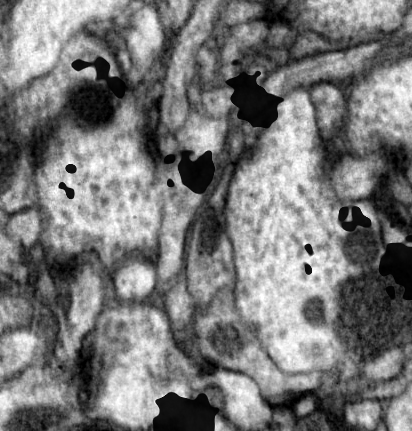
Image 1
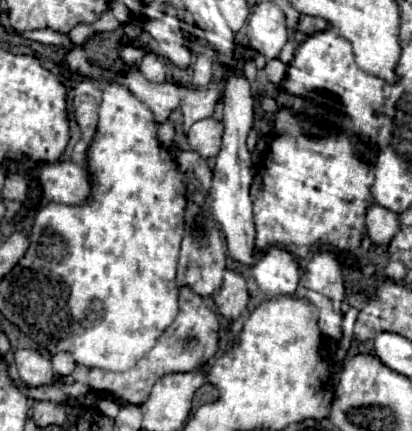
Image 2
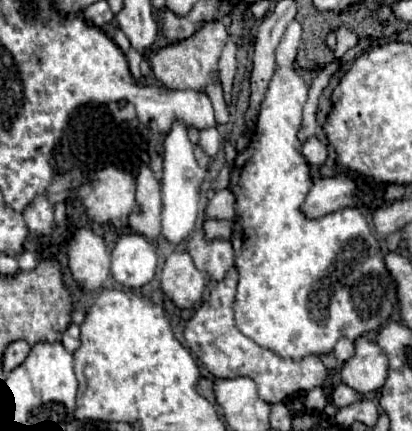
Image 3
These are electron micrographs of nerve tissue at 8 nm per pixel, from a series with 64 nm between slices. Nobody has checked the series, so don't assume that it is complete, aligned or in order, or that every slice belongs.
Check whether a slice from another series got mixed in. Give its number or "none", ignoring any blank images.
none

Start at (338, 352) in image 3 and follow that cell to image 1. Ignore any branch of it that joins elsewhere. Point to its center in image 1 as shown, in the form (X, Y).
(348, 371)

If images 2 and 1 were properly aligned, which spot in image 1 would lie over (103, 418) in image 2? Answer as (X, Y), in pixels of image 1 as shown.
(308, 418)

